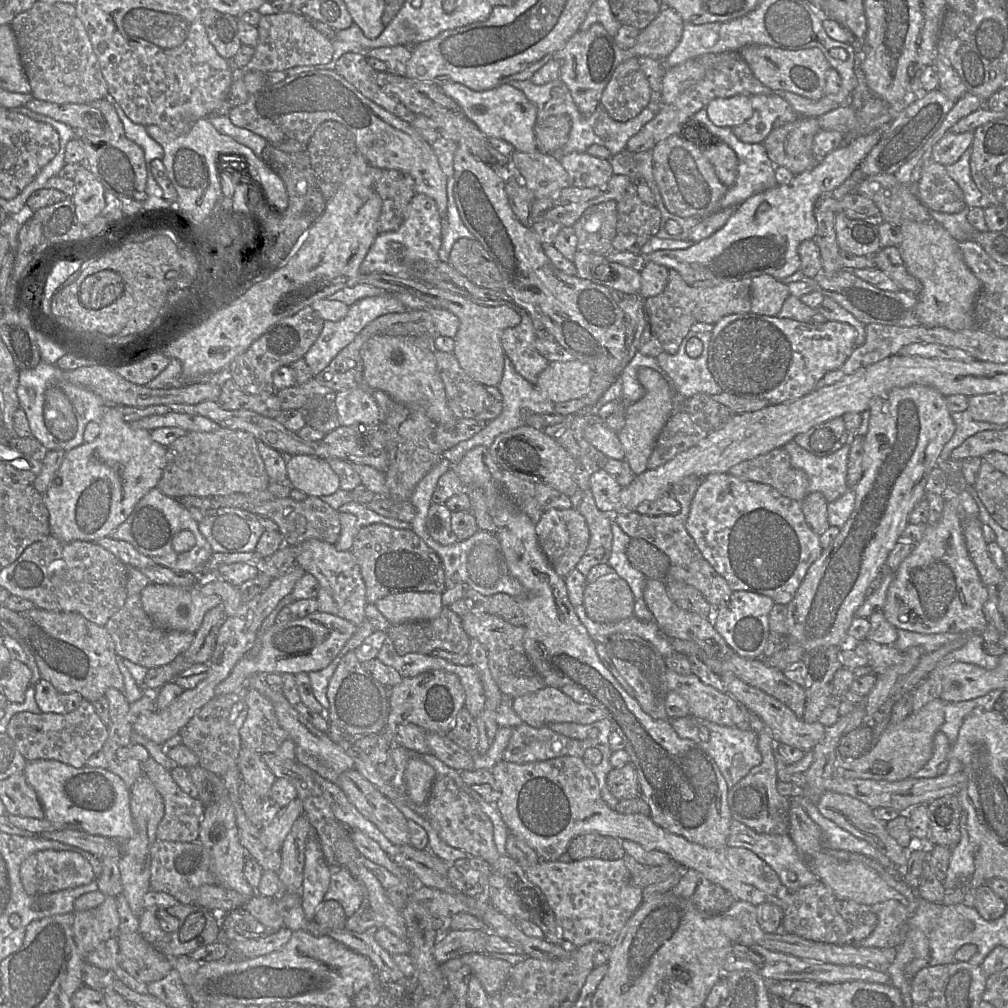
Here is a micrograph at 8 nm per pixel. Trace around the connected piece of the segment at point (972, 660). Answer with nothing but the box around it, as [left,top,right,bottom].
[938,633,1000,670]

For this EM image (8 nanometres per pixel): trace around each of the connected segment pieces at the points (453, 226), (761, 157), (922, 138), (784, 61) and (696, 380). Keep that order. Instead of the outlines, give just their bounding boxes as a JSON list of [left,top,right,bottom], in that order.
[[439,178,475,262],[692,108,778,208],[858,89,956,178],[739,44,832,100],[656,330,723,400]]

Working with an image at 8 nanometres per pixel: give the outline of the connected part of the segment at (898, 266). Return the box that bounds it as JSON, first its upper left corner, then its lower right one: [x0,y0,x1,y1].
[874,247,922,295]

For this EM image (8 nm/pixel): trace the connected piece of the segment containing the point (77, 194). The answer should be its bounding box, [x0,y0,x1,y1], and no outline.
[68,165,105,226]

